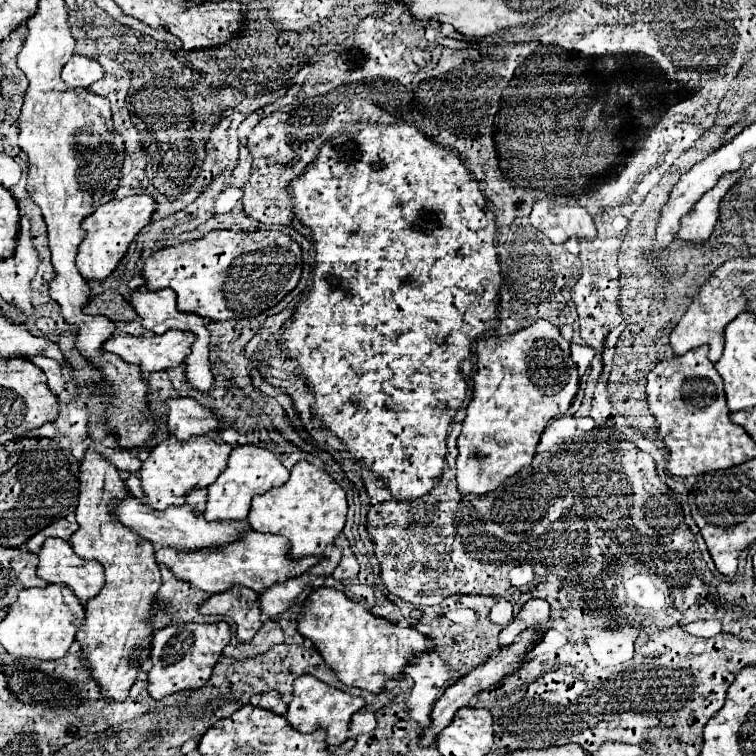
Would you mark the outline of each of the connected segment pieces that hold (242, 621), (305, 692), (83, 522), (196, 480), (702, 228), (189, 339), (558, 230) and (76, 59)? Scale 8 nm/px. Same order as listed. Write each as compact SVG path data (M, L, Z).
M240 586L240 596L236 596L236 590L226 590L210 596L200 604L198 612L232 616L232 620L240 626L240 634L238 634L240 642L250 642L256 630L262 626L260 610L256 604L256 592L244 586Z
M300 676L294 682L294 692L292 692L292 702L288 704L286 720L288 724L302 733L312 733L314 730L326 730L326 746L328 750L336 750L344 740L350 724L350 716L358 712L364 706L364 698L346 694L338 688L332 688L312 676Z
M88 450L80 462L80 498L76 508L78 530L72 534L70 544L80 558L96 560L104 566L106 582L100 594L84 606L86 622L80 626L76 640L80 642L80 654L90 676L96 680L108 702L124 702L128 698L142 664L150 656L154 630L146 620L152 618L156 592L162 584L160 568L154 560L154 546L112 518L108 510L108 504L122 498L124 490L126 486L118 470L100 454Z
M170 436L168 440L160 442L150 450L148 458L142 462L142 468L140 468L140 482L146 496L146 504L156 510L164 510L170 504L174 506L186 504L188 492L196 488L206 488L218 478L218 474L226 468L230 450L232 448L228 444L218 442L210 436L188 438L184 442Z
M730 174L720 178L720 182L706 192L698 204L692 208L690 214L682 218L682 226L676 234L676 238L688 240L688 242L704 242L714 230L714 224L718 220L718 204L724 198L724 194L732 188L732 184L738 180L740 174Z
M168 330L162 336L122 336L114 334L102 344L104 352L120 356L128 364L140 366L144 374L176 368L190 354L194 336L180 330Z
M536 202L530 214L530 224L544 232L554 244L564 244L568 238L596 238L592 216L582 206L560 206Z
M74 54L70 58L70 62L62 68L62 80L68 86L80 86L80 88L88 88L92 82L100 80L100 78L90 78L90 58L88 56L80 56Z

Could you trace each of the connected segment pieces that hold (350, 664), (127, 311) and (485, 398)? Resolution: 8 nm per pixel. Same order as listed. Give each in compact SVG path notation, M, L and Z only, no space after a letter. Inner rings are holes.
M318 588L308 596L308 602L298 616L298 630L304 638L314 642L340 682L364 688L372 694L380 694L386 682L402 676L404 668L416 656L434 650L434 642L416 628L398 628L396 624L370 614L364 606L352 602L344 592L334 588Z
M104 290L104 292L96 294L84 306L84 314L102 314L102 316L110 318L112 322L116 322L116 320L132 322L138 318L132 304L128 300L124 300L124 296L118 294L116 290Z
M546 320L510 336L478 340L476 354L474 398L462 422L456 458L456 482L462 496L484 496L526 468L544 428L568 412L578 392L578 370L570 360L570 342Z

